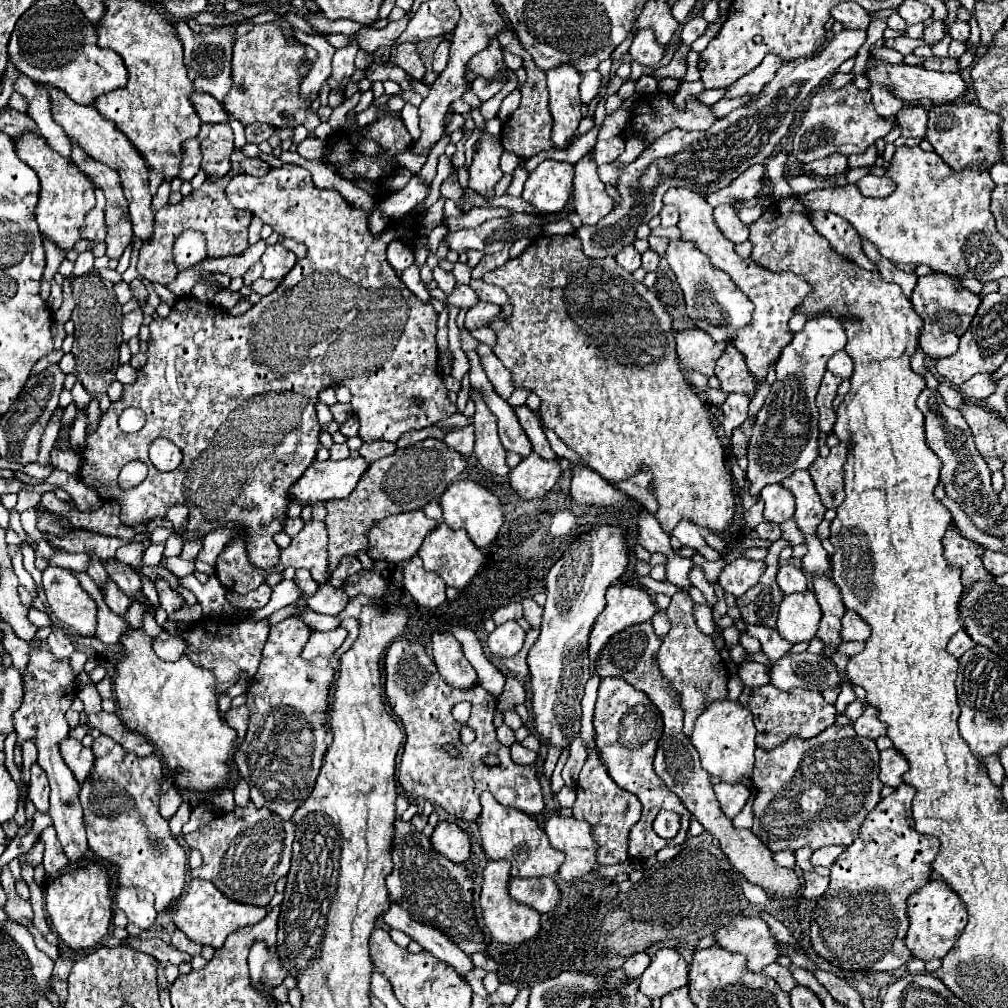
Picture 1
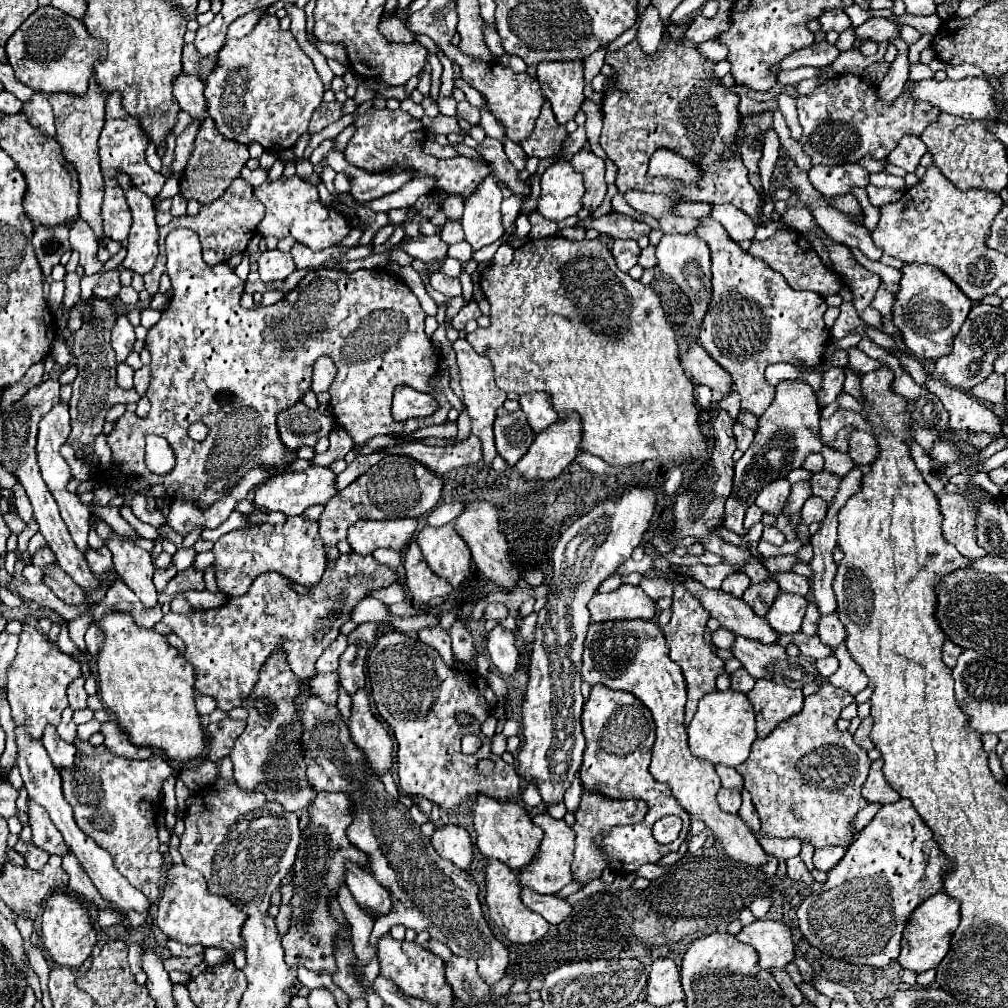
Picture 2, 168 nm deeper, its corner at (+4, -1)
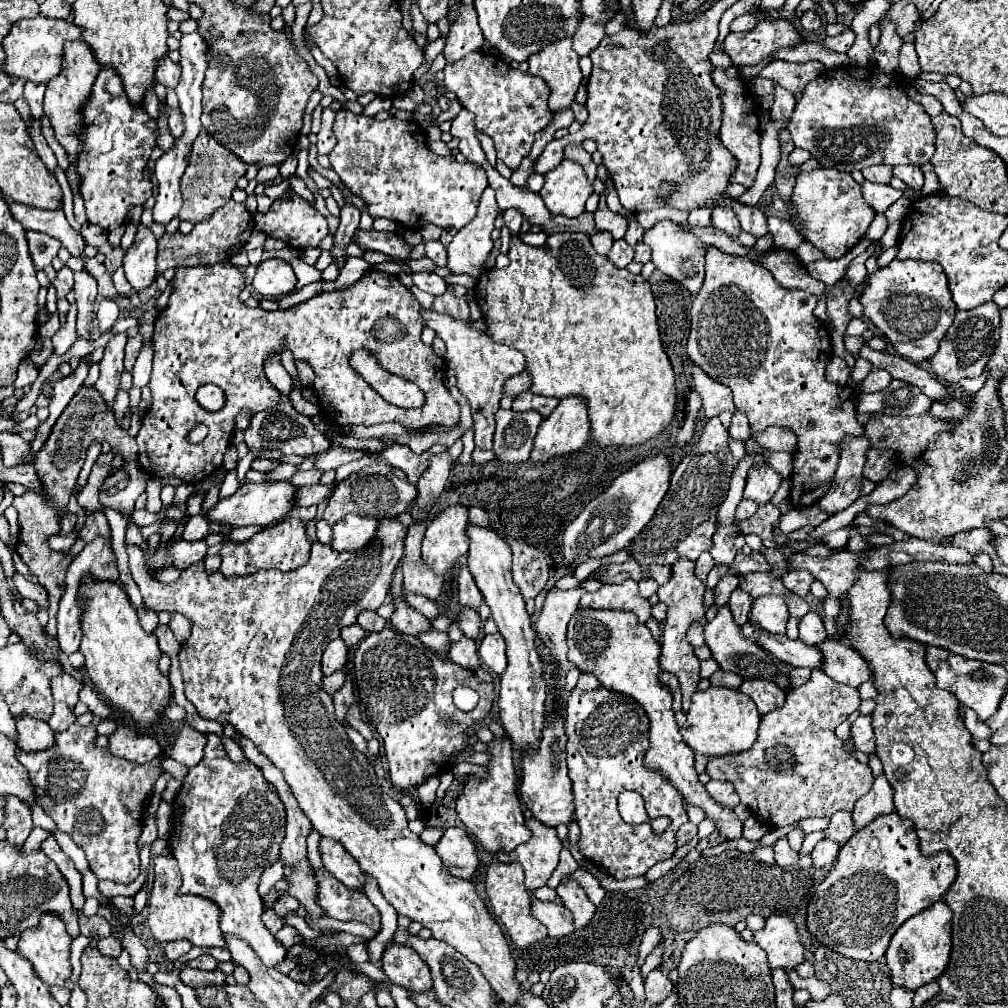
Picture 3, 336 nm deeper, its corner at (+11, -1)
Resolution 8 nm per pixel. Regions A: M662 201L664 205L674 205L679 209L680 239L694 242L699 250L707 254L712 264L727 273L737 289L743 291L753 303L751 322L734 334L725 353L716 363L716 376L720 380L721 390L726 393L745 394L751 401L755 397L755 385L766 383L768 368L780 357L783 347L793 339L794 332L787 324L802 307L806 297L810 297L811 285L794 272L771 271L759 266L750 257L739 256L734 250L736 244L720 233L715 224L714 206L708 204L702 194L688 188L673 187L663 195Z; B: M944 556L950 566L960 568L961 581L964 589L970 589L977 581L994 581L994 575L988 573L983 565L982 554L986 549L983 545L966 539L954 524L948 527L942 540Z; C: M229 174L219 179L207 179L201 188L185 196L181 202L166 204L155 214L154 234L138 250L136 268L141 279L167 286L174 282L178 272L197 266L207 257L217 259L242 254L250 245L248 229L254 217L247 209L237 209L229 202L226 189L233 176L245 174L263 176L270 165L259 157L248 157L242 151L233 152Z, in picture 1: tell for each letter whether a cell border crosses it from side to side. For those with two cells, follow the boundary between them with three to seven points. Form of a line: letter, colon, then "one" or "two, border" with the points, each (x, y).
A: two, border (728, 345), (733, 347), (742, 356), (743, 362), (756, 384)
B: one
C: two, border (208, 256), (202, 234), (196, 229), (187, 228), (173, 242), (172, 260), (178, 271)

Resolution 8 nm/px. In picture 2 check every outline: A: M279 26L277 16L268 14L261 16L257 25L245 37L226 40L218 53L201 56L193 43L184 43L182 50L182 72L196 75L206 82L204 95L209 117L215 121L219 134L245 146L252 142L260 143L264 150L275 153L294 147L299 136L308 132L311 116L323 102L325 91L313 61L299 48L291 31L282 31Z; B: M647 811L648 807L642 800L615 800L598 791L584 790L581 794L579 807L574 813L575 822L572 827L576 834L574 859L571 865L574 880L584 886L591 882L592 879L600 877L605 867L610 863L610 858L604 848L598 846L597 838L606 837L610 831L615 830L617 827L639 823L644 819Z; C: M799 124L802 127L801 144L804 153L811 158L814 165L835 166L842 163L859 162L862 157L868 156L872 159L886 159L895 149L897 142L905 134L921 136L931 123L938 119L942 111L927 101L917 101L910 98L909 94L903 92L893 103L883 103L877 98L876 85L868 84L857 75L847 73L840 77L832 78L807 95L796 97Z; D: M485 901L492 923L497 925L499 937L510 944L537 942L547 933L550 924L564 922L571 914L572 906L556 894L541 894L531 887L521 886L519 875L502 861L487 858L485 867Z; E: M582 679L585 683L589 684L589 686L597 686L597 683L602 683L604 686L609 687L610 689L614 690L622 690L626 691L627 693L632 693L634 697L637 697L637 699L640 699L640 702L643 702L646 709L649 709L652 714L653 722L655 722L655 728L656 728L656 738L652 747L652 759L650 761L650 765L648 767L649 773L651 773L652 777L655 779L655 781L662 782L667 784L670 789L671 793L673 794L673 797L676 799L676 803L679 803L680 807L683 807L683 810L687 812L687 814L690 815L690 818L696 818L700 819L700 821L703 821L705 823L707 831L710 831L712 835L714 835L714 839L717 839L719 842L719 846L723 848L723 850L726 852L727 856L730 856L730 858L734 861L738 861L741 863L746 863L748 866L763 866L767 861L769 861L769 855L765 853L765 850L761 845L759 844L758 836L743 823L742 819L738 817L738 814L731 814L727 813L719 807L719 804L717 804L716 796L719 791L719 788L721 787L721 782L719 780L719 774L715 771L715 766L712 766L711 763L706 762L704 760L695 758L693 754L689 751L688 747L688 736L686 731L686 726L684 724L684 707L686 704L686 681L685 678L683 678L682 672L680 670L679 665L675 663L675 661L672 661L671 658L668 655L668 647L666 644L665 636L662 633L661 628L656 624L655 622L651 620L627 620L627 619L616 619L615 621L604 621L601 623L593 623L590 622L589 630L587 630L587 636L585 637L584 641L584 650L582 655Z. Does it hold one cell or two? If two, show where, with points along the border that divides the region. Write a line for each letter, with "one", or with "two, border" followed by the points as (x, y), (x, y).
A: two, border (218, 53), (216, 65), (206, 81)
B: one
C: one
D: two, border (521, 886), (519, 888), (520, 899), (549, 924)
E: one

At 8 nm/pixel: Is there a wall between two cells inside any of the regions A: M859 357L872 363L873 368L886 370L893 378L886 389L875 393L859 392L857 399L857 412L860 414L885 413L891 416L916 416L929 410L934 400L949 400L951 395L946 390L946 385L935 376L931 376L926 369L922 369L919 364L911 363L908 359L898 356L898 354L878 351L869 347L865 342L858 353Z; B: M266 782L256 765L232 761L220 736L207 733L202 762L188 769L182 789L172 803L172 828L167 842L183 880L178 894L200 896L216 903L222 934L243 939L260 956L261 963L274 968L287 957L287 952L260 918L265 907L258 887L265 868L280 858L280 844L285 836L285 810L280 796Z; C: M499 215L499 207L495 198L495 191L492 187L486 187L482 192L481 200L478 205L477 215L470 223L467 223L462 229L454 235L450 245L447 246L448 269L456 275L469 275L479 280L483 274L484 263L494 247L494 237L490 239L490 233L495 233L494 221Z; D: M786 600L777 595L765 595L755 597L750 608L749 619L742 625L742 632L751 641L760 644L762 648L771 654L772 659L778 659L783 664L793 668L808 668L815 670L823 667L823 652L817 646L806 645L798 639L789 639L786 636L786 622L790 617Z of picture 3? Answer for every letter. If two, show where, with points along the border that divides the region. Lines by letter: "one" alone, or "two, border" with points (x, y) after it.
A: two, border (893, 379), (900, 379), (914, 385), (931, 401)
B: one
C: one
D: two, border (747, 622), (749, 621), (766, 633), (785, 634)

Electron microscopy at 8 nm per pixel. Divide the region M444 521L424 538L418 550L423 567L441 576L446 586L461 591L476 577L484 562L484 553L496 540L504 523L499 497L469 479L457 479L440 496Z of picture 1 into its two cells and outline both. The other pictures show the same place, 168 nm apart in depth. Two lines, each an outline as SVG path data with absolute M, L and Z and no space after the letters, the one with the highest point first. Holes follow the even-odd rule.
M459 478L448 486L444 494L440 496L440 506L445 524L451 530L464 528L467 531L468 538L482 551L488 549L488 546L496 540L504 523L499 497L484 488L484 486L481 486L481 484L469 479Z
M445 521L438 523L430 534L424 538L421 547L418 550L423 567L427 571L431 571L438 576L441 576L445 581L446 586L456 588L461 591L467 587L469 581L476 577L480 566L484 562L484 553L479 547L473 544L473 541L468 538L467 531L464 528L459 530L451 530Z

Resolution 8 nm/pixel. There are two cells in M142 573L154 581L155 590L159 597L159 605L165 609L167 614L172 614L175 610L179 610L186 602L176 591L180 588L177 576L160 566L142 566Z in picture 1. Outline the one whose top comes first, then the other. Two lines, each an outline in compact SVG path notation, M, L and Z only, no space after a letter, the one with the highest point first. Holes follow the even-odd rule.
M143 565L141 571L143 574L145 574L145 576L148 576L152 580L156 579L156 577L162 577L164 580L167 580L167 582L169 582L172 589L180 588L177 576L175 576L173 572L167 570L167 568L163 567L163 565L160 566Z
M156 577L153 581L159 597L159 605L165 609L167 614L172 614L186 604L182 596L178 594L176 589L172 589L167 580L162 577Z

